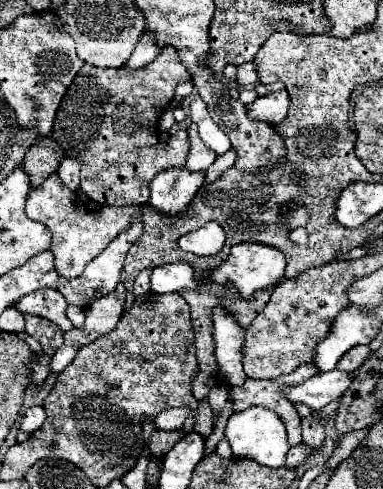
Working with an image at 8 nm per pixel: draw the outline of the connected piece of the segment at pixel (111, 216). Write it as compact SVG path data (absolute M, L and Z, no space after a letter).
M50 175L40 187L30 189L26 199L26 215L32 221L44 223L52 231L52 247L54 253L54 265L56 271L64 279L76 279L82 275L84 267L106 249L106 245L118 235L118 231L124 231L132 225L134 219L142 217L140 205L128 205L128 207L102 207L100 211L90 211L88 205L80 199L78 193L64 187L64 183L54 175Z

